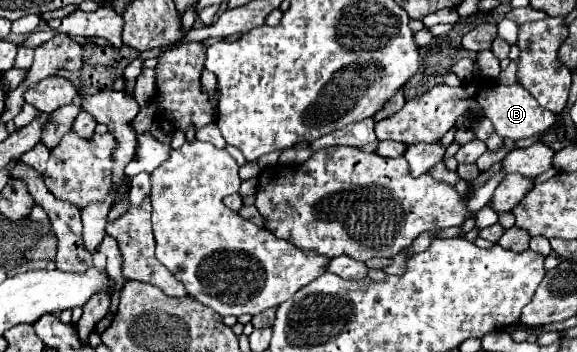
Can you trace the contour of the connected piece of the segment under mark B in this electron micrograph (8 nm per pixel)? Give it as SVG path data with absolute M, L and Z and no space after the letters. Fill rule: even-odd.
M472 81L464 83L460 87L448 87L448 85L436 85L432 91L426 91L424 95L410 99L404 103L404 107L388 117L376 123L374 131L376 137L390 139L390 141L400 141L404 145L414 145L414 143L436 143L442 139L442 135L454 127L456 119L460 115L472 113L476 117L488 117L500 137L510 137L512 141L532 137L544 129L548 129L554 121L556 115L548 113L538 105L538 101L522 89L522 85L494 85L490 81Z

